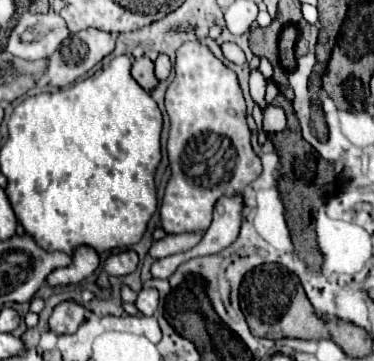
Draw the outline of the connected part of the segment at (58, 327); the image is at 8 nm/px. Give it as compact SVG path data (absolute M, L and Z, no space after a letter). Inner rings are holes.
M73 300L59 302L49 316L49 328L57 334L75 334L85 320L85 314L87 310Z

